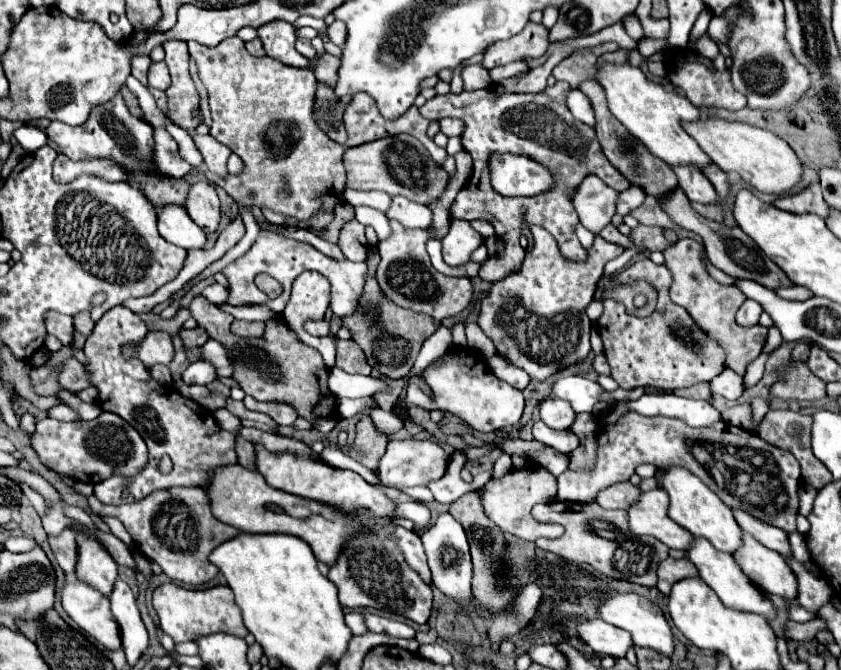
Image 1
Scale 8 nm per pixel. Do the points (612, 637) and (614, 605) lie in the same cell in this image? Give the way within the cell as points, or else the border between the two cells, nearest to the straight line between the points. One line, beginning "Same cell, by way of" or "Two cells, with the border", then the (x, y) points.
Two cells, with the border (599, 617), (601, 617), (601, 620), (629, 632), (633, 645)

